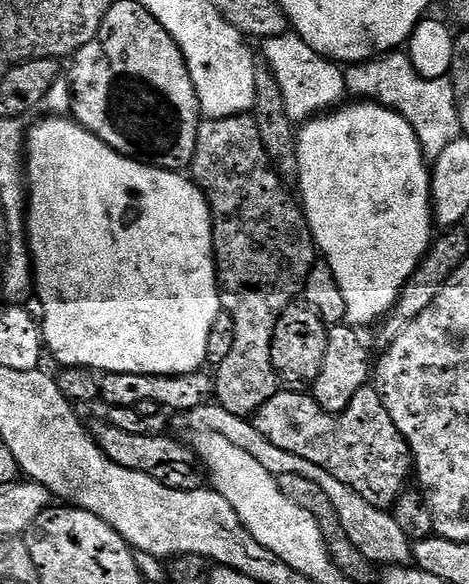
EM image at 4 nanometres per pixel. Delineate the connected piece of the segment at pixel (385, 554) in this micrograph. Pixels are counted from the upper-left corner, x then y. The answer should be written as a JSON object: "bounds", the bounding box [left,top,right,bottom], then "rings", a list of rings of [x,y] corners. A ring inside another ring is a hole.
{"bounds":[184,403,412,567],"rings":[[[207,403],[185,414],[184,421],[190,431],[202,430],[224,435],[224,439],[228,439],[228,443],[234,443],[236,447],[240,447],[240,451],[248,451],[248,455],[252,455],[252,459],[256,459],[256,463],[260,463],[260,467],[264,467],[277,478],[284,475],[304,475],[304,479],[312,479],[312,483],[316,483],[316,487],[320,487],[320,491],[324,491],[324,495],[328,495],[352,547],[356,547],[360,551],[360,555],[364,555],[364,559],[368,559],[375,566],[406,567],[411,564],[412,542],[404,535],[404,531],[400,531],[393,512],[380,507],[372,507],[372,503],[368,503],[368,499],[360,499],[360,495],[356,495],[348,487],[344,487],[344,483],[340,483],[340,479],[332,479],[332,475],[328,475],[328,471],[308,463],[308,459],[300,459],[300,455],[288,455],[288,451],[280,451],[280,447],[272,447],[272,443],[268,443],[268,439],[264,439],[264,435],[260,435],[253,420],[232,415],[216,403]]]}

